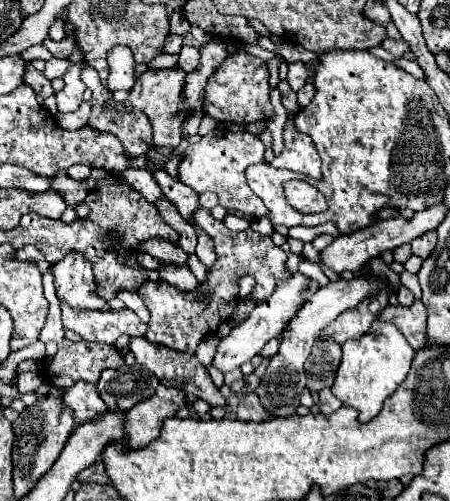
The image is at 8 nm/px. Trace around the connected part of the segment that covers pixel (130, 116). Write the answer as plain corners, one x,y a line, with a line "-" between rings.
82,67
82,81
92,89
92,115
88,119
90,127
114,133
122,141
122,147
130,158
147,154
152,149
152,129
148,117
142,111
106,111
106,101
112,99
112,93
102,87
98,73
92,67

